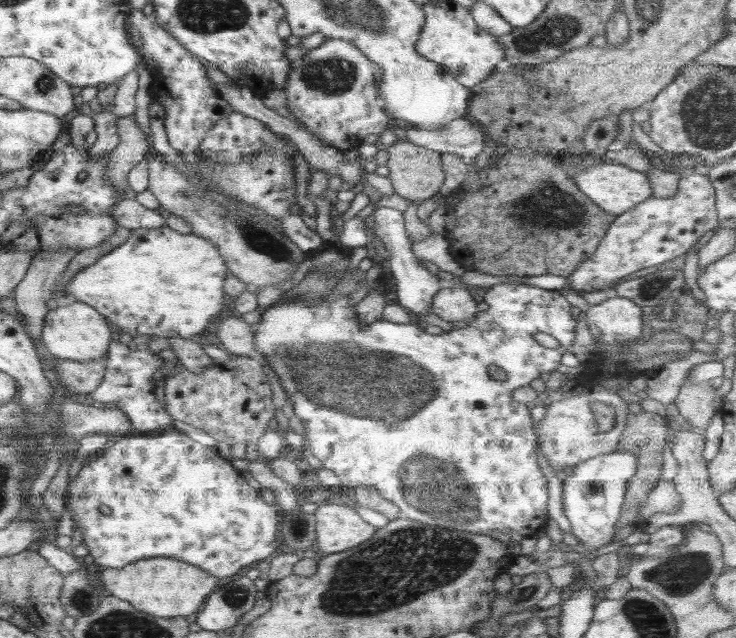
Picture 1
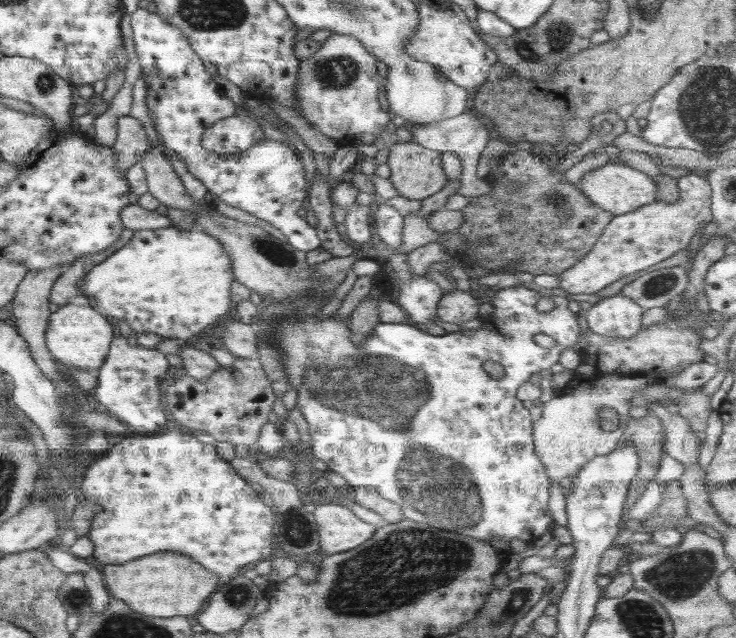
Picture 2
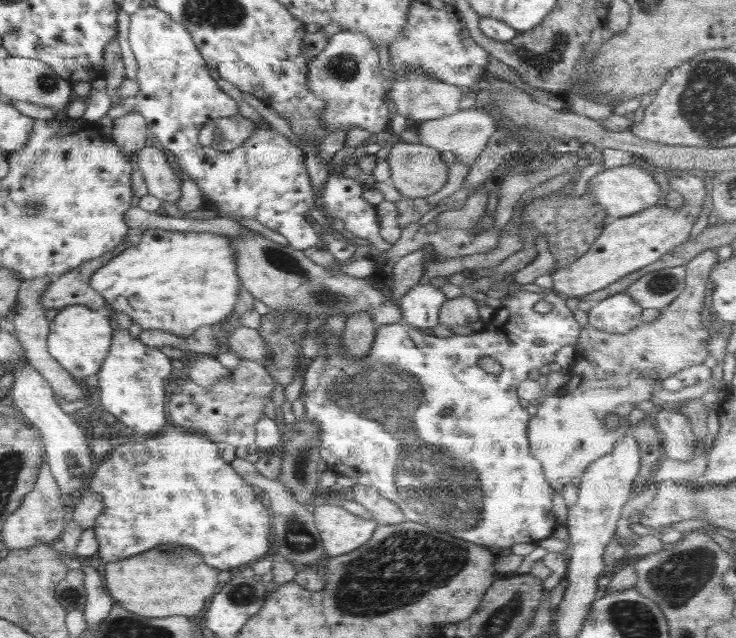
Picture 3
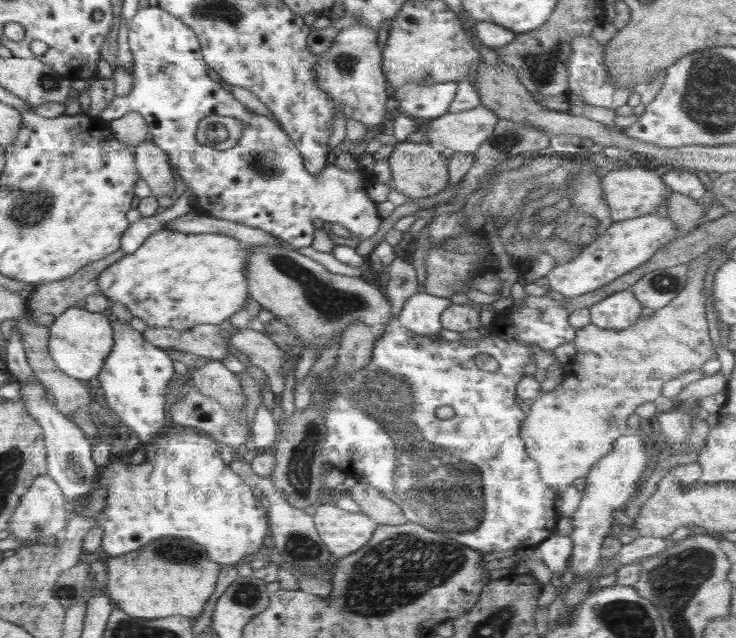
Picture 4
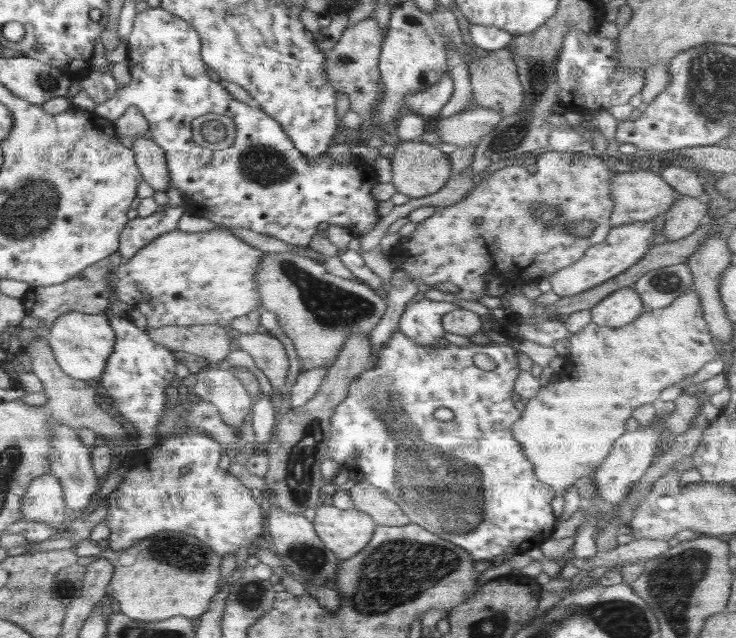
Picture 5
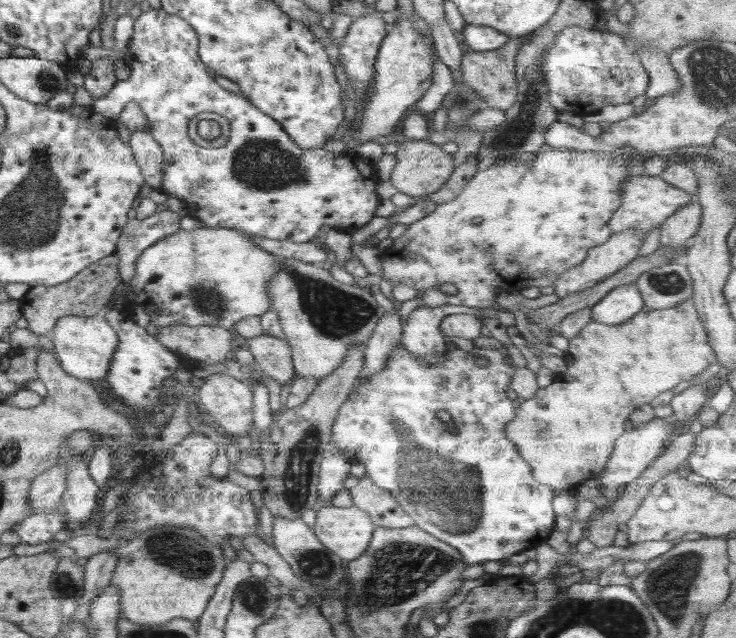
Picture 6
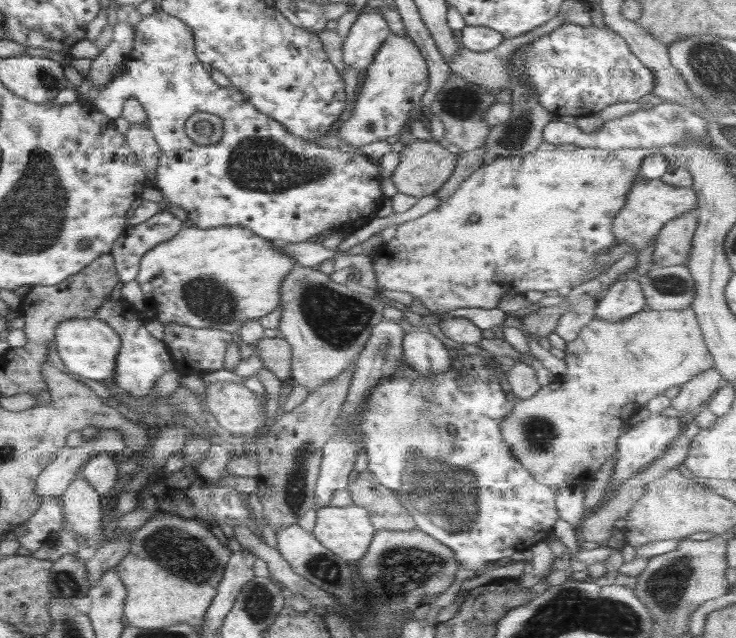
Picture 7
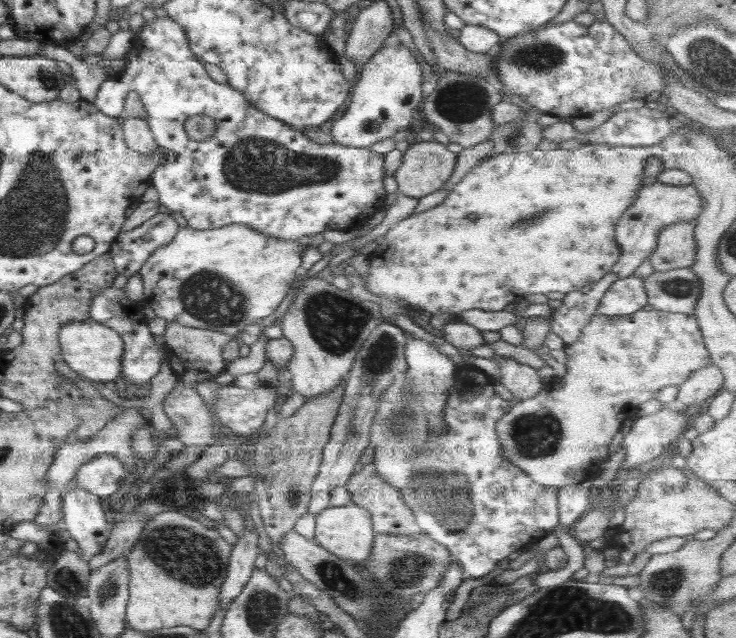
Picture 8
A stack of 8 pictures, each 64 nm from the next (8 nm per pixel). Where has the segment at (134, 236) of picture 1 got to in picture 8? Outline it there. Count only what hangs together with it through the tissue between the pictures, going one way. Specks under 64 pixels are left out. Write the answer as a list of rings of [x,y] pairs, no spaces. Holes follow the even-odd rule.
[[[229,224],[220,228],[198,230],[181,227],[166,246],[157,248],[141,266],[145,299],[156,318],[182,326],[218,331],[239,339],[246,326],[260,323],[274,313],[294,277],[301,272],[301,252],[314,240],[284,240],[258,232],[247,224]]]

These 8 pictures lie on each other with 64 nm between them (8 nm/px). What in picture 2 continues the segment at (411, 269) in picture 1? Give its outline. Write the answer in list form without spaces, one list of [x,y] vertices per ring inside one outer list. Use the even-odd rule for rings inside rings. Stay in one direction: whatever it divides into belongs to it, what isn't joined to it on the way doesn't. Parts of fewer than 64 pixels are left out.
[[[381,201],[375,217],[383,247],[388,250],[398,248],[403,237],[403,216],[393,206]],[[394,253],[383,263],[384,267],[392,269],[400,280],[398,305],[407,316],[407,322],[418,327],[433,321],[437,316],[437,306],[443,297],[443,290],[427,275],[412,276],[406,266],[408,253]]]

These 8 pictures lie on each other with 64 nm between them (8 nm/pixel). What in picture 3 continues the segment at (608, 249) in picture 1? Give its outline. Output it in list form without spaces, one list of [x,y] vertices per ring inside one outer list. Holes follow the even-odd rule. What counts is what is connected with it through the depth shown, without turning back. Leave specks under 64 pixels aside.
[[[682,171],[674,177],[666,177],[666,187],[683,196],[685,206],[682,210],[656,205],[646,211],[610,220],[584,256],[578,257],[567,268],[551,272],[553,288],[575,298],[602,290],[620,278],[654,264],[689,238],[706,198],[704,181],[698,176],[690,175],[688,171]]]

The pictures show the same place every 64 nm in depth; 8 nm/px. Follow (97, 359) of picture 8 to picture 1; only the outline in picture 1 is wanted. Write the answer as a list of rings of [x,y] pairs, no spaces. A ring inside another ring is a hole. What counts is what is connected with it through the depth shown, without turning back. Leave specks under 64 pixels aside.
[[[83,302],[49,310],[41,330],[41,342],[58,359],[86,363],[107,354],[115,329],[95,308]]]

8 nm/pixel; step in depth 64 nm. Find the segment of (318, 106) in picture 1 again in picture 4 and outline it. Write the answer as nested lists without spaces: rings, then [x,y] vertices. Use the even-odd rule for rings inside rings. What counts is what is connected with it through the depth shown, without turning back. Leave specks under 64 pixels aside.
[[[355,25],[341,30],[332,42],[332,46],[320,55],[315,72],[318,88],[329,94],[334,101],[334,109],[342,104],[342,116],[346,120],[353,118],[366,125],[370,131],[376,131],[383,124],[384,118],[386,118],[385,102],[391,96],[388,92],[385,74],[382,72],[382,50],[379,48],[377,40],[378,33],[364,25]]]

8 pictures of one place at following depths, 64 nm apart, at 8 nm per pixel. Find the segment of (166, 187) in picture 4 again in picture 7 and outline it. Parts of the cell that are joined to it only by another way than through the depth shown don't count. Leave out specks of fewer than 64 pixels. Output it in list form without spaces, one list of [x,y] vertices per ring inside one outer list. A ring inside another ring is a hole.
[[[134,124],[129,126],[125,140],[145,168],[147,180],[150,180],[150,183],[155,186],[161,150],[153,138],[153,133],[148,129],[147,124]]]

